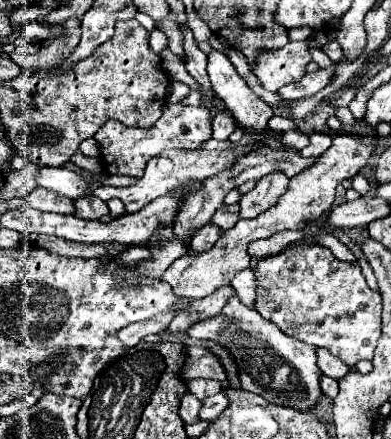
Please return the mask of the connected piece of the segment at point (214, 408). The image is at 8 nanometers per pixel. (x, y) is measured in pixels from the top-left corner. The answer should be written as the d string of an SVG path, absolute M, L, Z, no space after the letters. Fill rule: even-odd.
M219 391L217 395L211 395L203 401L203 407L199 409L199 419L201 421L215 421L219 417L219 413L227 407L229 399L225 397L223 391Z

